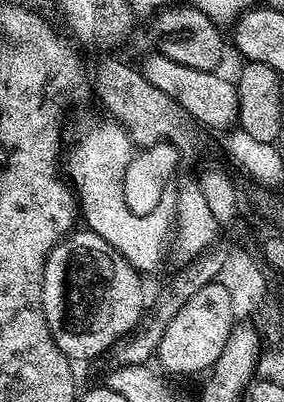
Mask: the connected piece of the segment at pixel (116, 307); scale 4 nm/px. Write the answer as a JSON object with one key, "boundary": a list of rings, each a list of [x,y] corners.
{"boundary":[[[75,230],[64,237],[48,254],[42,283],[42,309],[48,330],[71,361],[90,360],[101,352],[109,353],[123,338],[131,335],[142,318],[148,296],[142,293],[143,277],[100,234],[89,230]]]}

